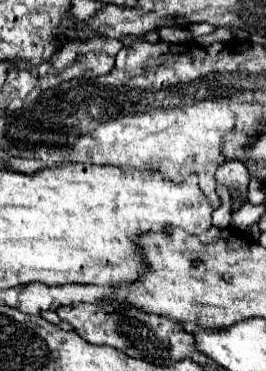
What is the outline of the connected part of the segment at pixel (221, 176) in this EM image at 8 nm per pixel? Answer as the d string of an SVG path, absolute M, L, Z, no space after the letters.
M227 159L217 167L217 181L227 185L229 189L237 187L241 193L245 193L247 183L249 183L249 171L241 161Z

